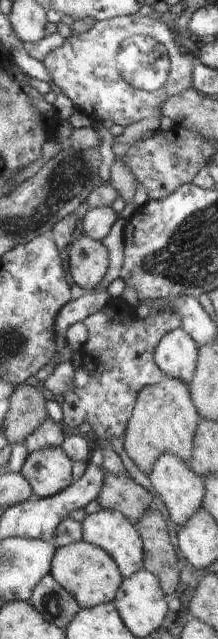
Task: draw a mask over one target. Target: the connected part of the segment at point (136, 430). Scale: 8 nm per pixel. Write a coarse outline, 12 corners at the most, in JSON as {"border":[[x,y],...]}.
{"border":[[188,384],[137,395],[123,438],[143,474],[163,452],[189,463],[201,417]]}

